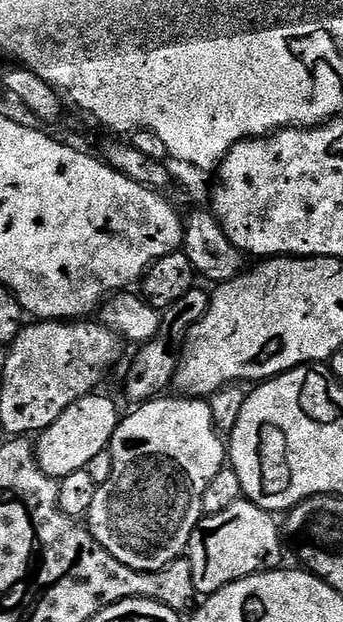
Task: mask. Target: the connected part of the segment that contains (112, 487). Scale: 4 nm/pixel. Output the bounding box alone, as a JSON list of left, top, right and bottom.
[84,395,228,573]

